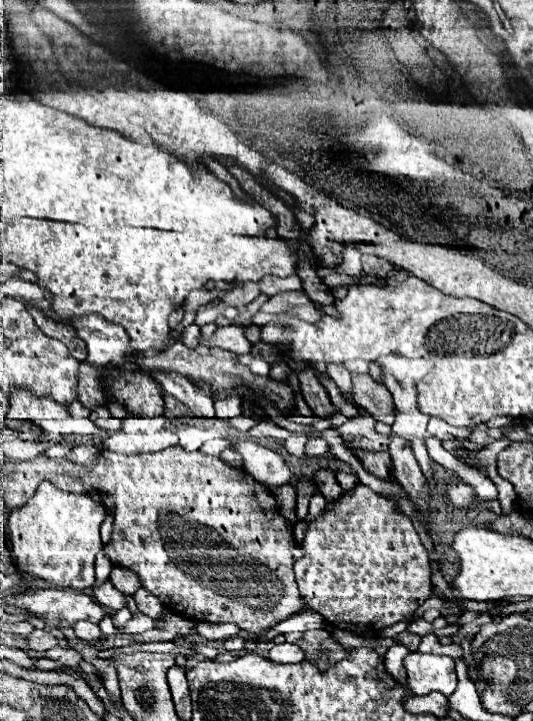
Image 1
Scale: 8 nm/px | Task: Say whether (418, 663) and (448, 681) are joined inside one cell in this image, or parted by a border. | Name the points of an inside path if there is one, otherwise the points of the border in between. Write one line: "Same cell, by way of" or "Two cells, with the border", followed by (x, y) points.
Same cell, by way of (436, 665)

